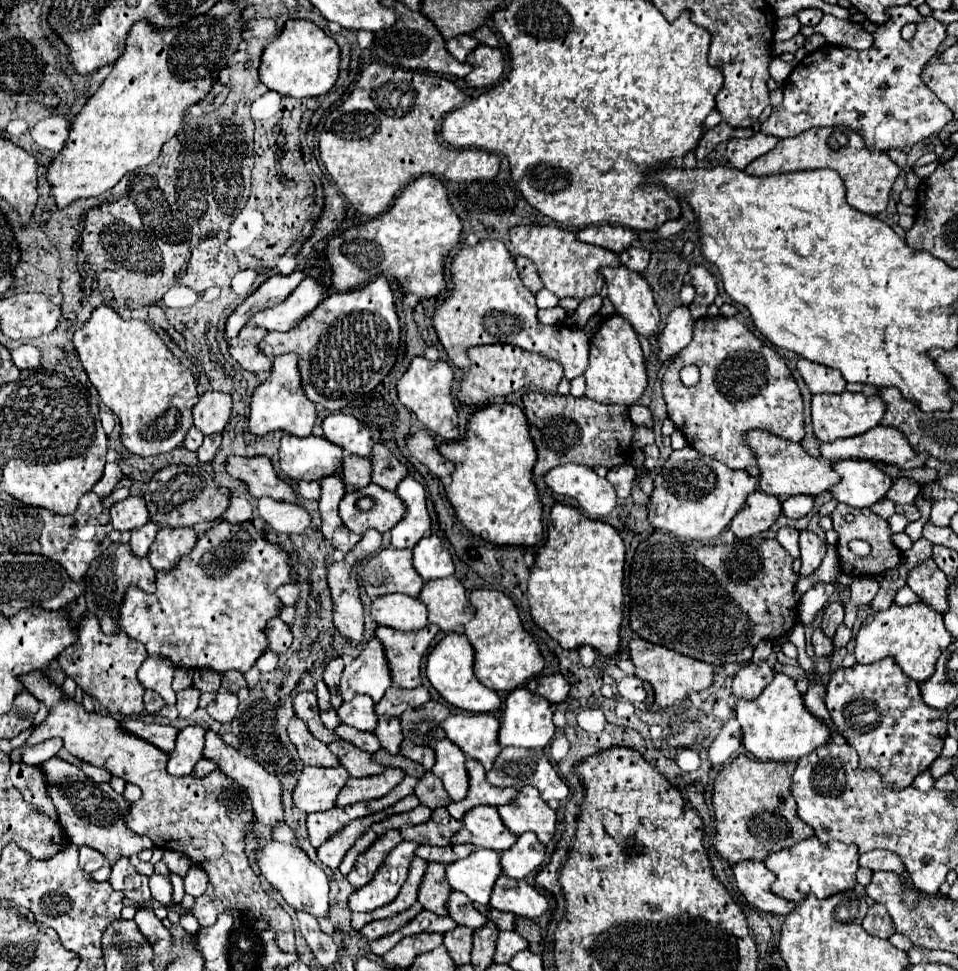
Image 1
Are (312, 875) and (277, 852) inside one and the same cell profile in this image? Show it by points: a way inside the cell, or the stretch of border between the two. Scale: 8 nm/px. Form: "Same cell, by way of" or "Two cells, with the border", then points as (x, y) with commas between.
Same cell, by way of (311, 879)

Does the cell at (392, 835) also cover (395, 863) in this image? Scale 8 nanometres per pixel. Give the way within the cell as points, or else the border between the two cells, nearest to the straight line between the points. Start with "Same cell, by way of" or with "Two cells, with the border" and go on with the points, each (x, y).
Two cells, with the border (363, 886), (366, 886), (368, 882), (374, 879), (386, 858), (393, 853), (396, 846), (405, 841)

